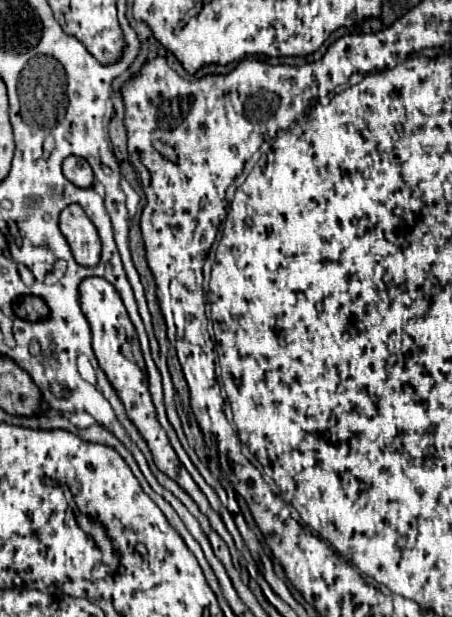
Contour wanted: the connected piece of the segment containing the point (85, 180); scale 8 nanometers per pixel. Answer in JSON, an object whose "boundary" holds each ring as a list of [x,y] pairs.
{"boundary":[[[67,157],[63,161],[63,175],[77,187],[91,187],[93,183],[93,171],[89,163],[81,157]]]}

